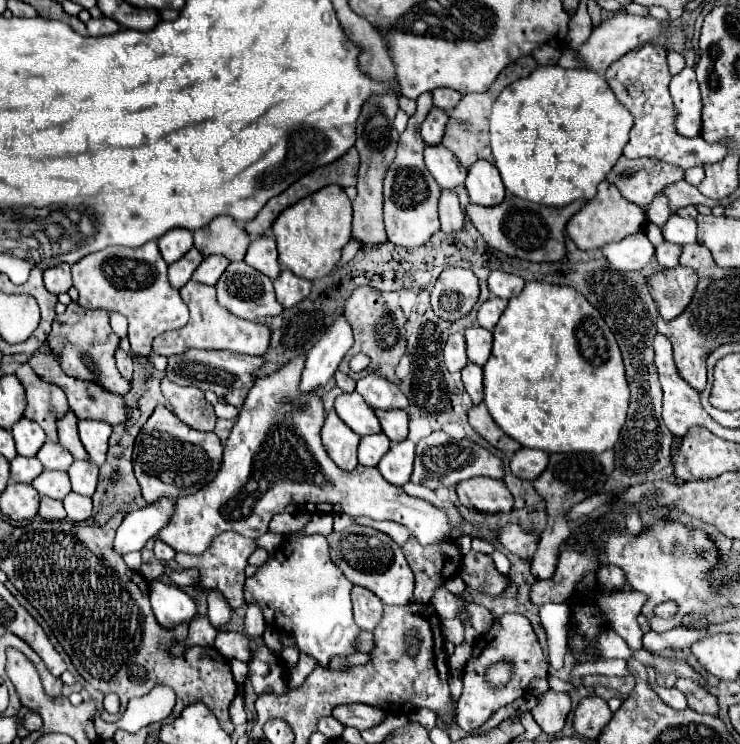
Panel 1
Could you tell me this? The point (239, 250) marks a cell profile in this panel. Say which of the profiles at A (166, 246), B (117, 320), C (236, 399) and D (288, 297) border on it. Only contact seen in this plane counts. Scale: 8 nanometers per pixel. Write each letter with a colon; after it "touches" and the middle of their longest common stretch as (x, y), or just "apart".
A: touches (193, 238)
B: apart
C: apart
D: apart

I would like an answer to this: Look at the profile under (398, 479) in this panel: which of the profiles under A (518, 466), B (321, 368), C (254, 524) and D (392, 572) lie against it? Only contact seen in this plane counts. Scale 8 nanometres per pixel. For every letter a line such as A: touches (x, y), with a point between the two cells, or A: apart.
A: apart
B: apart
C: touches (386, 480)
D: apart

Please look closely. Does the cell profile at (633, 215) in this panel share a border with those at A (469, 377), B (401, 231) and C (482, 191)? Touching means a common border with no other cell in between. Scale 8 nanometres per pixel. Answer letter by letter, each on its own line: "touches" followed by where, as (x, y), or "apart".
A: apart
B: apart
C: apart

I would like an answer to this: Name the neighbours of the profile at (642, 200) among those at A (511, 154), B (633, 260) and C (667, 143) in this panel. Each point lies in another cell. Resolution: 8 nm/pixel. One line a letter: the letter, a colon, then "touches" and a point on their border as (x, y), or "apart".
A: touches (612, 168)
B: apart
C: touches (654, 158)

